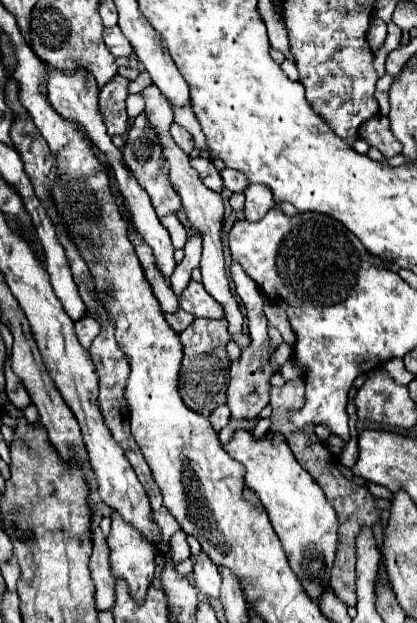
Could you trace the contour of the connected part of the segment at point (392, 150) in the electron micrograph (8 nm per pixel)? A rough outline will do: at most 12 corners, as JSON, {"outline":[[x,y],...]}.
{"outline":[[381,114],[361,124],[359,138],[385,158],[401,152]]}

